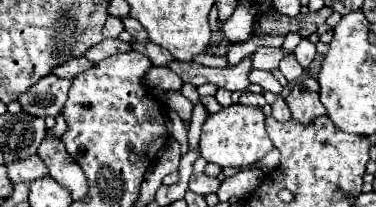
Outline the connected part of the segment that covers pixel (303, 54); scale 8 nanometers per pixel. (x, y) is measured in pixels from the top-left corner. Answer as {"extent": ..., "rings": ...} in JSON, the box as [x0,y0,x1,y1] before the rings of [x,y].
{"extent":[294,38,316,68],"rings":[[[302,38],[300,44],[298,44],[296,50],[294,50],[296,60],[298,60],[300,66],[304,66],[304,68],[314,60],[314,54],[316,54],[316,46],[314,46],[308,38]]]}

